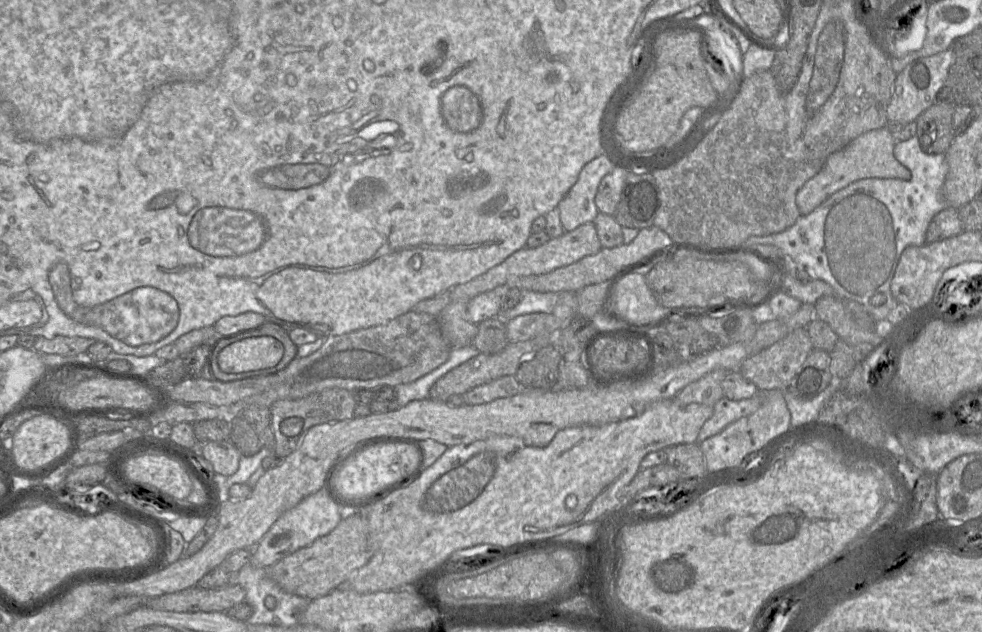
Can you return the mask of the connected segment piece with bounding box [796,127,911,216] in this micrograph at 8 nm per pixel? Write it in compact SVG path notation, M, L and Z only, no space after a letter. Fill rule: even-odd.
M881 127L857 136L845 147L831 154L822 169L814 177L809 179L797 192L796 204L800 215L808 215L830 195L860 179L910 179L910 171L894 157L895 143L896 140L893 134L886 127Z

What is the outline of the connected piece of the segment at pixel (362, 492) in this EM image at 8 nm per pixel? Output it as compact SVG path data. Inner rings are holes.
M412 443L384 444L371 447L348 462L334 478L338 493L348 498L362 498L383 489L403 483L420 471L423 466L423 449Z

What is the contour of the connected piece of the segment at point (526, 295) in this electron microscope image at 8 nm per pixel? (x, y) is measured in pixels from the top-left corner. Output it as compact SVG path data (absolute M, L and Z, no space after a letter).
M522 290L523 297L521 301L512 309L506 312L500 312L498 317L503 323L508 323L517 316L531 313L549 313L551 314L559 300L559 293L554 292L534 292Z

